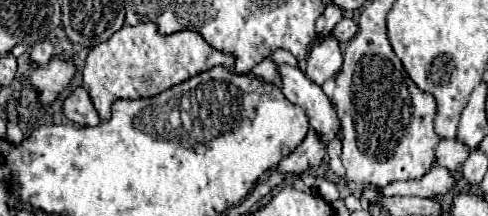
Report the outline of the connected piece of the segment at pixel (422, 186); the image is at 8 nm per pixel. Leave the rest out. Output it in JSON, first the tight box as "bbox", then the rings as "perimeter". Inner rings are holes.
{"bbox":[381,165,457,197],"perimeter":[[[433,165],[433,169],[415,181],[405,183],[391,183],[381,193],[385,197],[443,197],[457,185],[453,173],[441,165]]]}

